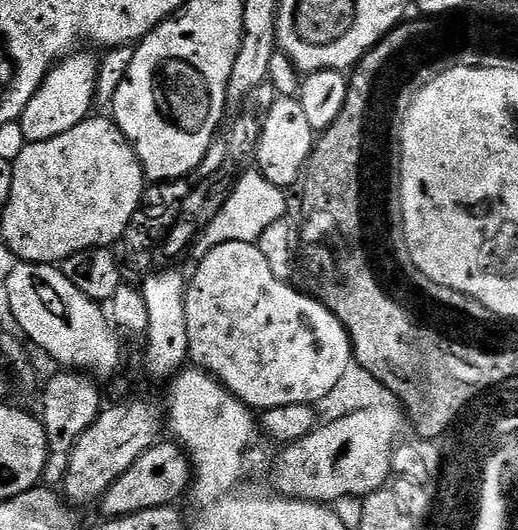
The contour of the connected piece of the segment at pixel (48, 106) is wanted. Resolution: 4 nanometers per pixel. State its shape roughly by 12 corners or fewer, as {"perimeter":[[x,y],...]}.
{"perimeter":[[83,50],[58,61],[22,111],[31,144],[91,113],[99,61]]}

